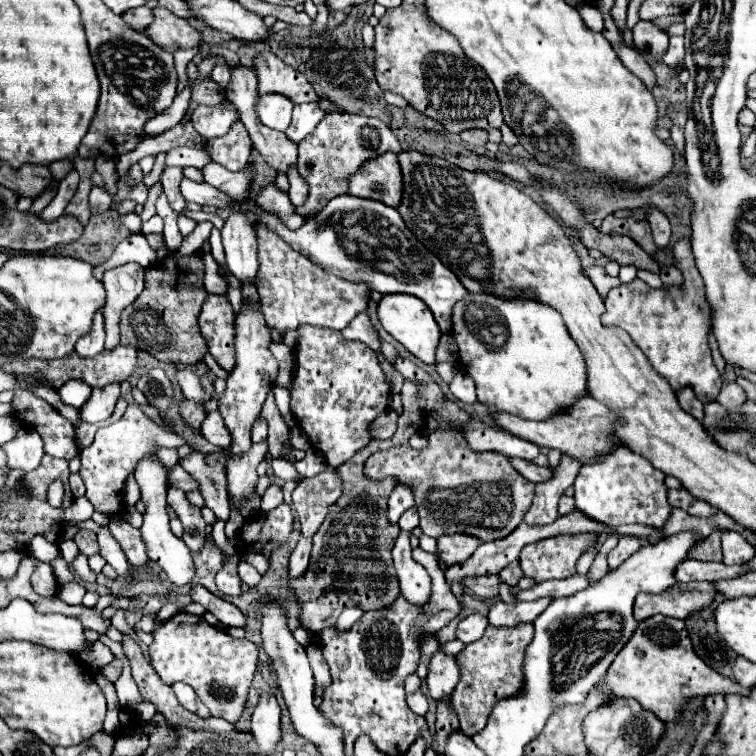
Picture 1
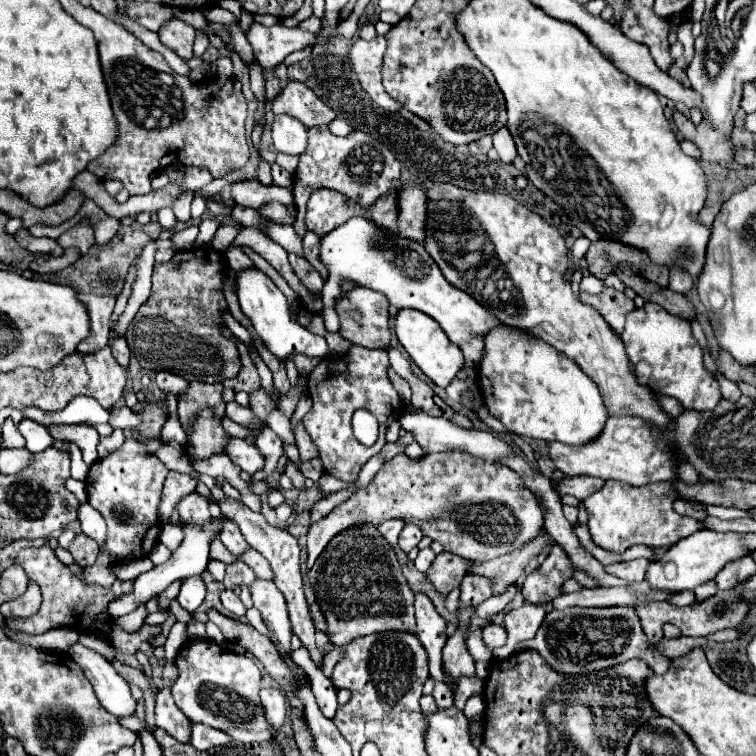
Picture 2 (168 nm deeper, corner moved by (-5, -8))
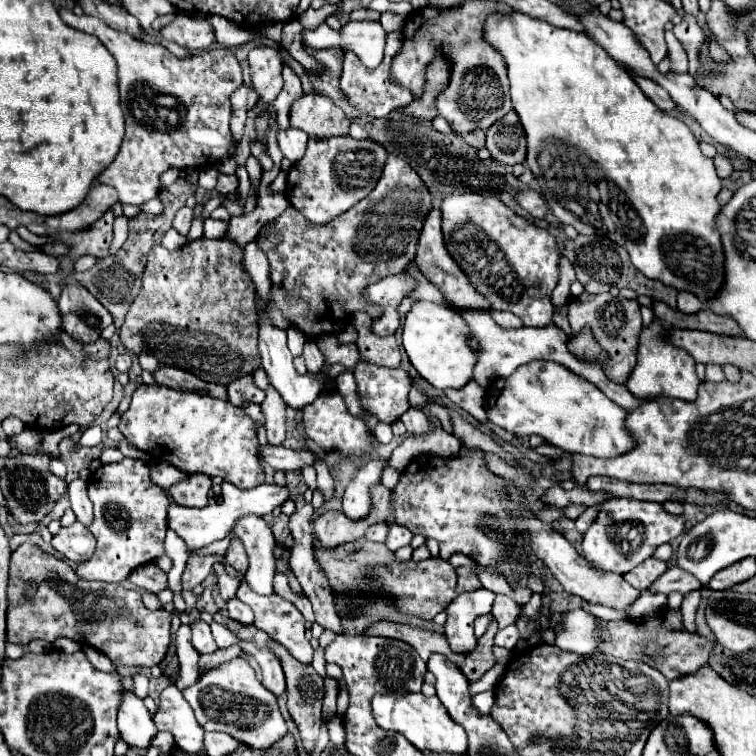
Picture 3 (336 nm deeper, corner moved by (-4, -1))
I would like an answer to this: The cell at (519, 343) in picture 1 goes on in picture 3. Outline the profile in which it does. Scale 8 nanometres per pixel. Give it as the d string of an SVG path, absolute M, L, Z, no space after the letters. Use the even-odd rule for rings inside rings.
M533 361L519 367L511 377L497 379L487 387L489 421L519 435L541 435L547 443L567 451L599 459L613 459L637 447L625 427L625 409L609 401L595 385L569 373L553 361Z

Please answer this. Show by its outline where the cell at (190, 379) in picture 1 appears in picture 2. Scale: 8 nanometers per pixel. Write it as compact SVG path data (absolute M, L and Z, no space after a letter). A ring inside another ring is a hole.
M158 372L156 374L156 384L162 392L168 392L168 394L176 394L180 396L182 392L186 392L186 388L190 386L188 380L184 380L182 376L176 376L172 372Z

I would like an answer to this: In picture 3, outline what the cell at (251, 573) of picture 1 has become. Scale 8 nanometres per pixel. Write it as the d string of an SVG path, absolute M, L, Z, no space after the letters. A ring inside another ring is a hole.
M241 583L239 591L237 591L237 599L247 603L253 613L255 613L255 627L265 631L273 641L281 643L297 661L301 663L311 663L311 657L313 657L313 647L311 647L311 641L305 637L305 617L297 611L297 607L285 599L281 599L277 593L269 595L269 597L263 597L263 595L257 595L249 589L247 583Z

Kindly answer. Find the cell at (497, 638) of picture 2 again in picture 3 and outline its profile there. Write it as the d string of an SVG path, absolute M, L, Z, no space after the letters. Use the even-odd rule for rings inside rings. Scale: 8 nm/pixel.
M509 625L509 627L505 627L505 629L499 629L499 631L497 631L497 635L495 635L495 645L497 645L497 647L505 647L505 649L513 651L519 639L521 639L521 635L519 635L517 627L515 627L515 625Z

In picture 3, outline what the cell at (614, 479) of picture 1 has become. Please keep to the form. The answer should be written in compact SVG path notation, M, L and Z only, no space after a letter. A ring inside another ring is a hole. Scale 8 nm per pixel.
M611 497L599 507L599 517L583 535L583 557L597 571L625 575L641 565L641 561L653 557L659 545L671 543L685 529L683 515L667 513L661 503Z

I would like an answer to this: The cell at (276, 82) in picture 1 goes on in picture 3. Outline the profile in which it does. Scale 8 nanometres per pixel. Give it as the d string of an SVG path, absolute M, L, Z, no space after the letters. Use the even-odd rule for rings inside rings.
M319 93L303 95L293 103L291 109L291 127L305 131L309 137L329 139L349 135L351 121L345 113Z

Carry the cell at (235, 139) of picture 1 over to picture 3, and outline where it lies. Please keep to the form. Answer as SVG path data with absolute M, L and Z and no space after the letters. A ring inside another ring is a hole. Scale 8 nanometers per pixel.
M61 9L59 13L69 27L95 35L119 65L119 91L127 131L119 155L99 175L99 183L115 187L121 203L147 203L161 193L161 175L167 169L203 167L235 149L229 131L231 93L241 87L243 75L231 49L215 47L179 59L165 47L137 41L131 35L111 29L97 17L75 15L69 9ZM163 95L173 99L173 109L169 109L173 123L163 123L167 119Z

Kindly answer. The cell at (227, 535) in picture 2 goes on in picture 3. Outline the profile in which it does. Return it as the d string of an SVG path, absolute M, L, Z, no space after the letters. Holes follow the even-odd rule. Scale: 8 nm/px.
M237 537L231 539L231 547L229 547L227 555L225 555L225 561L227 561L235 571L239 571L239 573L241 573L241 581L245 581L245 569L249 569L249 561L247 561L247 553L245 553L245 549L243 549L243 543L241 543Z

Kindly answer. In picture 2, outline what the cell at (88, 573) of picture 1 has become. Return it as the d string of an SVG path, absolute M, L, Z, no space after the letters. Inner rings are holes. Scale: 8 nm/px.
M136 436L124 440L124 444L116 450L110 452L108 456L96 460L90 466L88 478L86 478L86 492L88 492L88 502L94 506L106 520L107 539L104 547L100 548L100 556L94 566L84 568L84 578L88 584L98 584L98 586L112 586L114 574L110 572L110 558L116 560L132 560L132 558L144 558L150 554L154 544L158 542L160 536L160 520L158 520L158 502L160 502L160 492L168 474L168 470L163 463L158 460L156 454L150 454L146 448L144 440L138 440Z

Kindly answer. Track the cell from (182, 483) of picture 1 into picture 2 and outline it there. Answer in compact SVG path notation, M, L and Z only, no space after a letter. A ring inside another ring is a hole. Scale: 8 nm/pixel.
M224 498L218 502L220 510L224 516L230 516L230 520L234 520L242 534L244 534L244 540L256 548L272 566L272 572L274 572L274 584L278 586L278 590L284 594L286 602L288 602L288 612L290 612L290 622L292 622L292 630L294 634L302 640L302 644L308 648L310 652L310 658L312 662L322 670L322 652L316 648L314 644L314 624L312 624L312 618L310 618L310 610L308 610L308 604L306 604L306 598L304 598L304 590L302 590L302 574L300 574L300 548L298 548L298 542L294 536L290 536L286 530L280 530L280 528L274 528L266 522L266 518L260 514L260 512L252 512L248 506L232 500L232 498Z

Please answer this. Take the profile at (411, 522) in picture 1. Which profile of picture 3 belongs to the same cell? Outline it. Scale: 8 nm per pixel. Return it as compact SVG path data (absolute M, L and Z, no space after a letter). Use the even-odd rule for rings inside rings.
M387 517L387 525L389 525L389 533L387 533L387 539L385 539L385 547L389 551L397 551L399 547L409 545L413 533L407 527L397 525L395 523L395 517Z

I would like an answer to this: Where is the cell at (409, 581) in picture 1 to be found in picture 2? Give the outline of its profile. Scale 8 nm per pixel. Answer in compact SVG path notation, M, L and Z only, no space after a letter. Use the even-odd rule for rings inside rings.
M416 592L414 608L416 608L416 628L418 628L416 634L428 652L430 676L446 682L444 670L442 670L442 648L448 638L446 636L446 620L436 612L432 600L424 592Z

